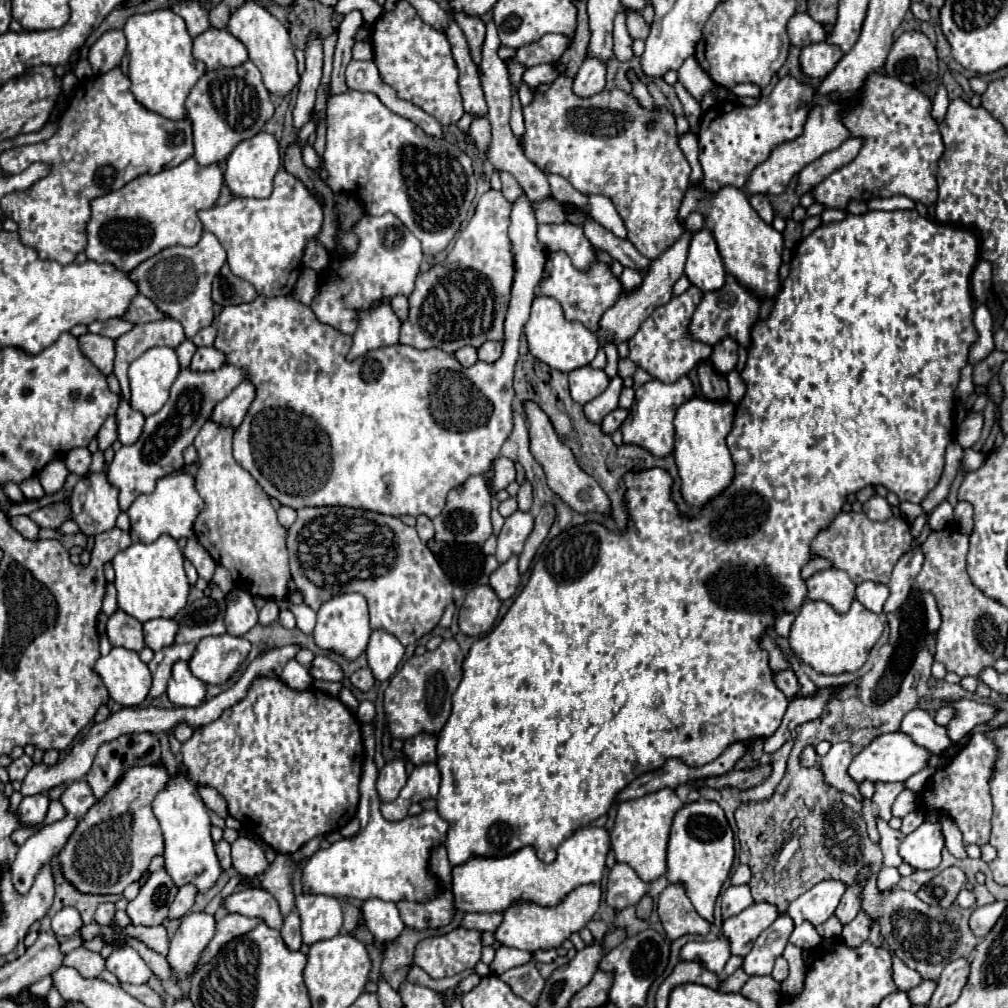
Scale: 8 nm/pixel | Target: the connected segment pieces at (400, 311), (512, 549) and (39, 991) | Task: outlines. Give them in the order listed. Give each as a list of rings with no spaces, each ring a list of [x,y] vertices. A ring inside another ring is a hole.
[[[398,295],[398,297],[392,297],[390,299],[390,305],[392,305],[392,311],[396,313],[396,317],[400,321],[404,321],[408,317],[408,299],[404,295]]]
[[[524,511],[512,513],[504,523],[502,533],[498,535],[496,559],[500,563],[504,563],[512,555],[520,555],[522,547],[524,547],[524,541],[530,535],[532,527],[534,527],[534,517],[530,513],[524,513]]]
[[[44,977],[42,981],[38,981],[38,983],[30,985],[28,989],[30,989],[34,995],[38,995],[38,997],[46,997],[46,995],[48,995],[48,991],[52,989],[52,979],[50,979],[50,977]]]

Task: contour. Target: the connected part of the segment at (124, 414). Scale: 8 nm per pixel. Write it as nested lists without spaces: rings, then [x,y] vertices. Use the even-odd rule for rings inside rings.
[[[120,395],[120,405],[116,411],[116,421],[118,421],[118,439],[122,441],[122,445],[130,445],[134,443],[140,433],[142,433],[142,425],[144,425],[144,415],[130,409],[128,401]]]

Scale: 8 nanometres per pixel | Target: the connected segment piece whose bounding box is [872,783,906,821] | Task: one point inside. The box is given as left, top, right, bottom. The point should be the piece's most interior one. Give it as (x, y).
(885, 794)

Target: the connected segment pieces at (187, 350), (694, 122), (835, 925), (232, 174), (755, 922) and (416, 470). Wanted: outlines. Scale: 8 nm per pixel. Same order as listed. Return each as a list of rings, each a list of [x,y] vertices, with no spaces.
[[[186,339],[186,341],[182,341],[174,351],[176,351],[176,355],[178,355],[180,367],[182,367],[182,369],[186,369],[186,367],[190,365],[190,359],[192,359],[194,351],[196,351],[196,345],[194,345],[190,339]]]
[[[676,83],[674,89],[676,89],[676,93],[678,93],[678,99],[680,99],[682,105],[684,105],[684,115],[686,115],[686,119],[688,119],[688,123],[690,123],[690,129],[692,129],[694,133],[698,133],[698,121],[700,121],[700,115],[702,115],[700,103],[692,99],[692,95],[684,89],[684,85]]]
[[[830,917],[826,923],[822,923],[822,925],[816,927],[816,933],[820,937],[840,937],[842,925],[840,925],[840,921],[836,917]]]
[[[262,131],[232,149],[224,165],[224,179],[236,197],[268,197],[272,193],[274,175],[278,169],[280,169],[278,141],[274,139],[274,135]]]
[[[754,903],[740,915],[724,921],[720,935],[728,939],[732,955],[746,957],[758,935],[778,919],[776,907],[768,903]]]
[[[520,197],[512,205],[512,221],[510,221],[510,241],[512,241],[512,257],[514,257],[514,283],[512,283],[512,297],[504,321],[504,339],[502,339],[502,355],[494,363],[484,363],[478,361],[472,367],[462,367],[454,355],[444,353],[442,349],[426,349],[418,351],[410,345],[390,345],[390,347],[380,347],[376,351],[368,351],[364,357],[346,361],[348,353],[348,337],[344,337],[340,331],[336,331],[330,325],[324,325],[316,319],[312,309],[300,301],[296,301],[290,295],[280,295],[266,299],[264,295],[258,295],[250,303],[240,303],[240,305],[230,305],[222,309],[222,313],[216,319],[218,325],[218,335],[214,341],[214,347],[220,349],[226,355],[226,365],[236,365],[246,371],[246,381],[250,381],[256,387],[256,397],[242,421],[242,425],[234,431],[234,459],[262,485],[262,489],[268,493],[268,497],[278,499],[282,505],[288,505],[292,509],[302,509],[302,507],[320,507],[320,505],[346,505],[346,507],[358,507],[358,509],[368,509],[376,511],[382,515],[426,515],[430,519],[438,517],[446,505],[446,497],[452,489],[460,487],[468,477],[472,475],[484,475],[492,461],[500,455],[502,443],[508,439],[512,433],[512,399],[514,399],[514,389],[512,389],[512,379],[514,379],[514,365],[518,359],[518,347],[520,347],[520,335],[522,327],[530,317],[530,305],[536,295],[536,287],[540,283],[544,263],[546,263],[546,253],[540,241],[536,239],[536,219],[530,207],[530,201],[526,197]]]

